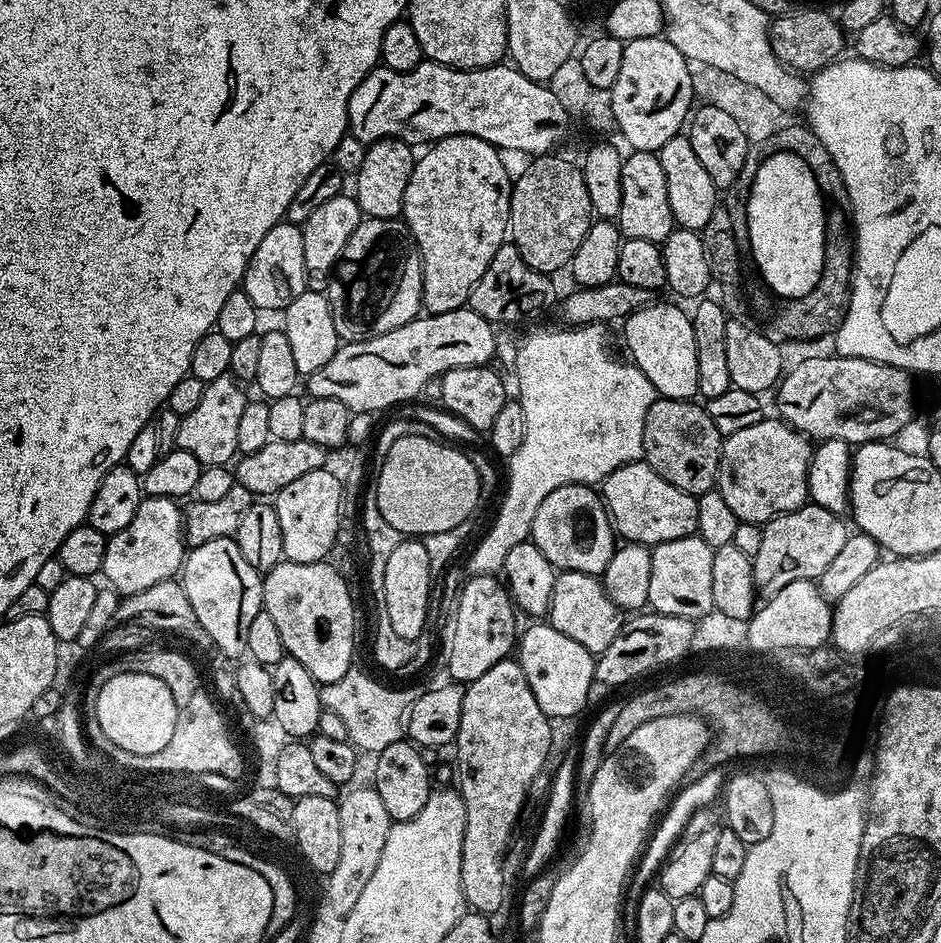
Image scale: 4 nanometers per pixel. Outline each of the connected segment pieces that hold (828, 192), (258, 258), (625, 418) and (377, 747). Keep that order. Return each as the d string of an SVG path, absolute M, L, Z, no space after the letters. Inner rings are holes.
M794 122L790 126L786 126L786 130L777 130L775 134L762 138L762 142L749 143L746 150L746 162L742 162L742 170L738 170L738 178L734 178L734 182L723 193L723 207L729 210L736 210L739 204L740 207L747 205L748 194L751 192L752 183L758 174L758 166L762 166L762 162L766 158L770 158L779 152L794 152L798 158L802 158L802 162L806 162L806 166L810 166L810 174L814 174L821 193L829 201L847 201L848 191L842 182L842 170L838 170L834 157L830 154L830 150L826 150L826 145L822 143L822 138L818 138L818 134L814 134L814 130L808 127L807 123Z
M281 222L275 224L258 242L258 250L250 258L244 271L242 291L248 295L254 306L265 312L279 313L288 308L298 294L302 294L309 287L310 274L306 270L306 258L302 251L302 227L298 224Z
M582 324L579 326L559 326L560 328L540 328L537 332L532 332L520 344L520 349L516 352L516 384L520 387L518 399L522 406L522 411L526 417L526 438L522 446L507 461L508 464L508 489L504 492L504 501L500 504L500 509L496 512L496 517L492 520L492 525L488 528L488 533L476 544L476 549L472 552L472 557L468 560L468 572L478 576L496 576L503 573L506 554L514 550L514 546L525 543L531 537L534 514L538 514L538 506L554 490L558 490L567 484L590 484L599 485L611 474L614 469L623 464L635 464L644 460L644 427L646 426L646 414L650 410L652 403L658 398L656 387L638 370L635 364L627 359L619 360L612 353L612 348L608 345L608 328L603 324Z
M353 666L348 669L338 682L320 685L320 707L330 714L338 714L346 726L347 741L353 748L361 753L369 752L375 754L386 750L394 742L405 739L406 736L406 717L412 704L420 697L421 689L417 688L387 688L384 684L379 684L372 676L367 676L359 666Z

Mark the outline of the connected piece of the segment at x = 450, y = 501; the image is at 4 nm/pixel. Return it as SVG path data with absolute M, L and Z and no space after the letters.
M424 435L402 436L387 445L374 497L382 518L402 536L425 538L434 533L452 530L474 516L473 512L479 500L482 500L480 472L474 466L471 457L456 448L460 449L435 437L424 437Z

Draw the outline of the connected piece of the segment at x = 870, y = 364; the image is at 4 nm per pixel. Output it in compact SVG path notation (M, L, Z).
M814 357L783 373L775 389L778 416L816 442L841 440L850 446L888 442L912 420L912 380L906 370L866 358Z

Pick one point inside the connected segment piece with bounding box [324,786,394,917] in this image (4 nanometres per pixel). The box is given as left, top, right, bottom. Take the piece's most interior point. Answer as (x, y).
(365, 825)

